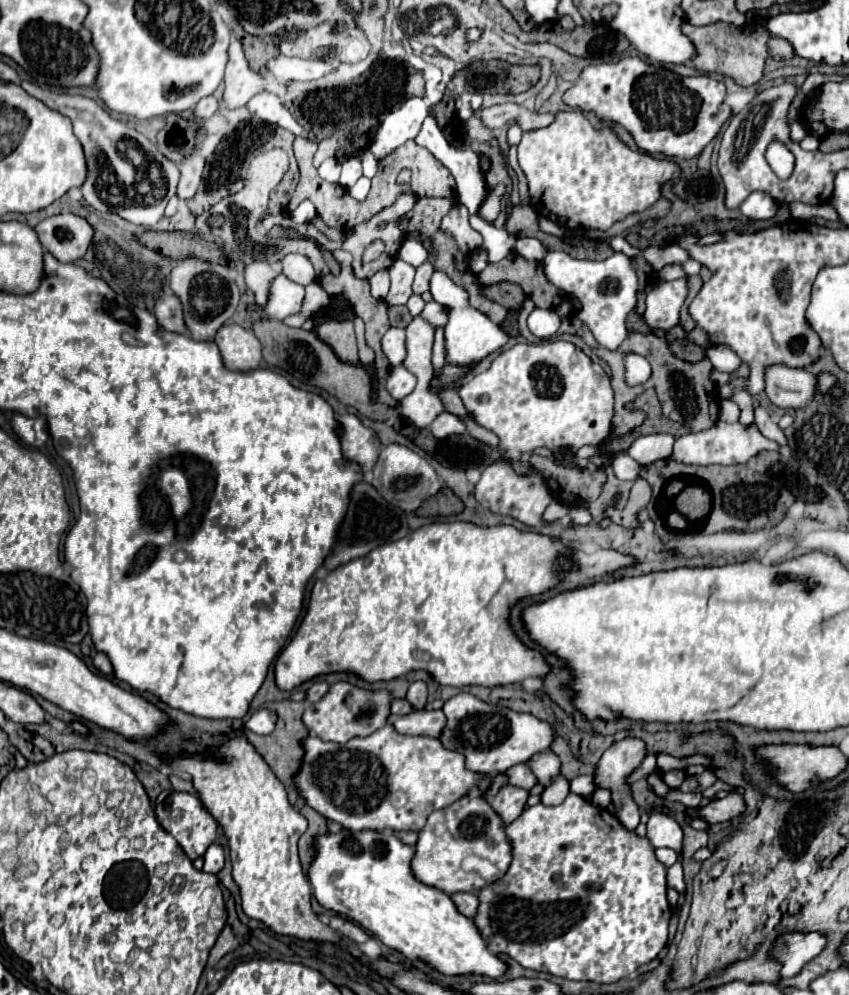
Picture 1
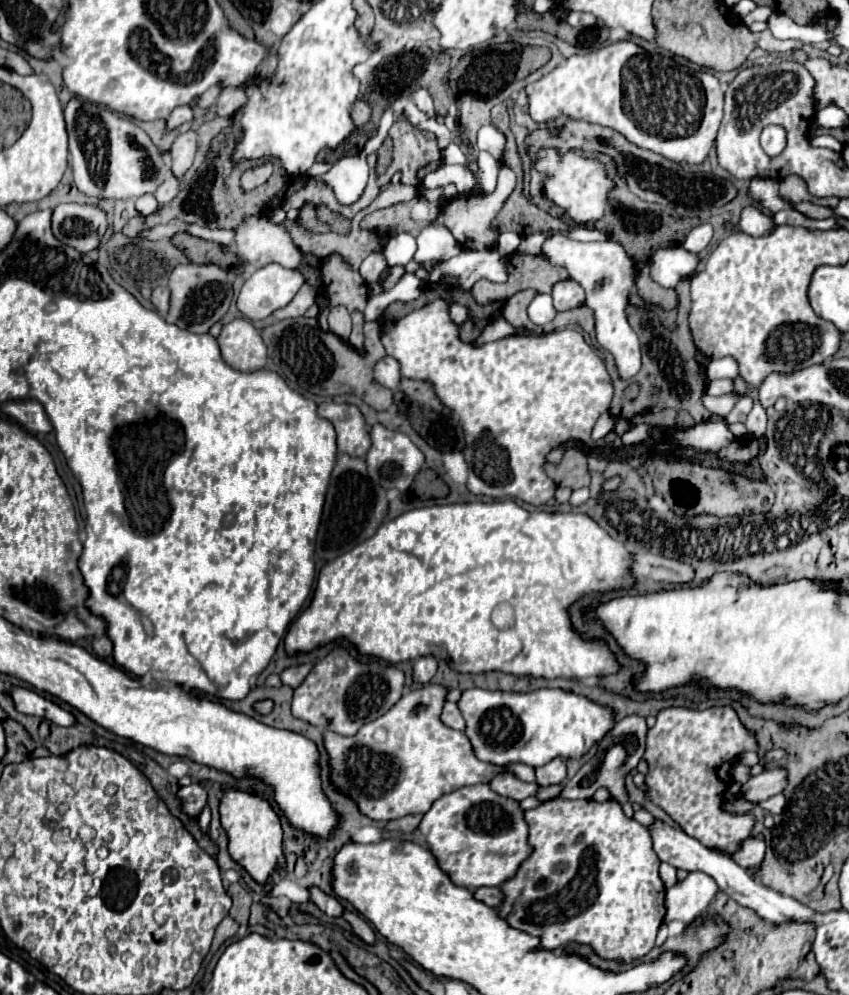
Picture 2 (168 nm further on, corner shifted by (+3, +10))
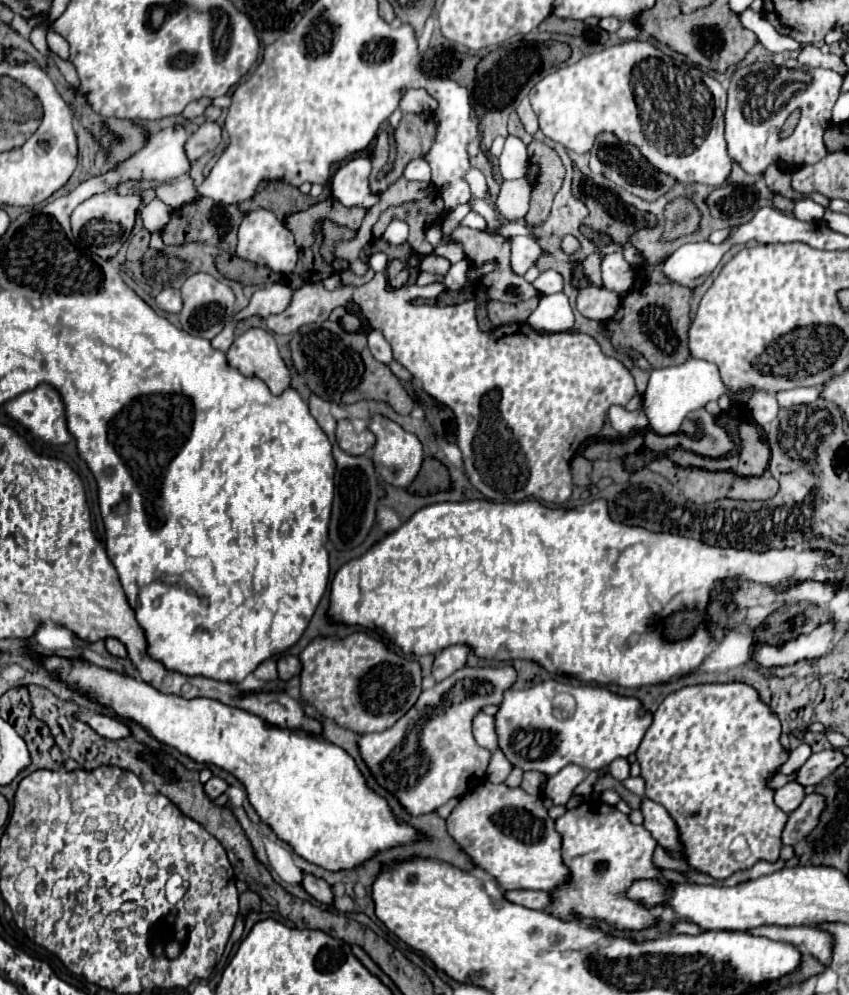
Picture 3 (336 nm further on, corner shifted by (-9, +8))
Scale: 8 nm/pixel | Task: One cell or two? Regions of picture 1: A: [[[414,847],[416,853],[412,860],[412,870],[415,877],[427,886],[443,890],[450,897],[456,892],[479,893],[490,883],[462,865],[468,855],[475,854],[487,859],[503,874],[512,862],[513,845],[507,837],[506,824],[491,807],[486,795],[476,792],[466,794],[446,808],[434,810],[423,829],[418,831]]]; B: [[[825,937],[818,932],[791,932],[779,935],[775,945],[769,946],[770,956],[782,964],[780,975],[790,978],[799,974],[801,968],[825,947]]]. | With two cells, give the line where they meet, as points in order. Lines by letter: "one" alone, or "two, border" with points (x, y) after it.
A: one
B: one

